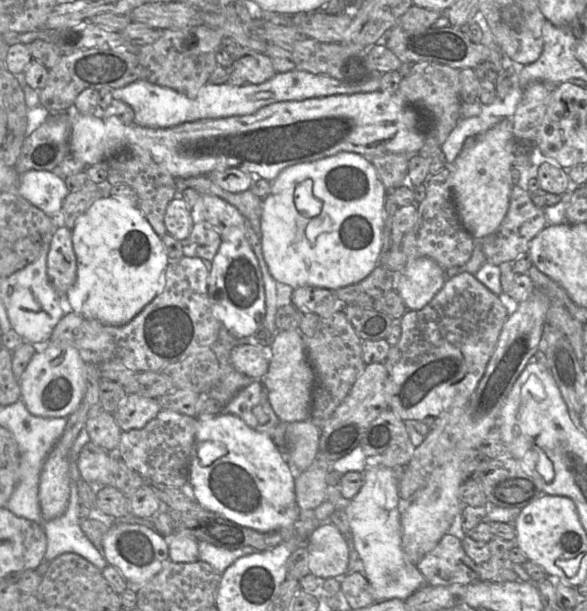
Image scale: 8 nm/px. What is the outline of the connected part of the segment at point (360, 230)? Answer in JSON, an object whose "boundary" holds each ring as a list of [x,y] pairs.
{"boundary":[[[340,152],[282,170],[262,205],[261,246],[272,277],[292,289],[313,286],[331,291],[364,280],[380,263],[386,194],[371,160],[355,152]]]}

